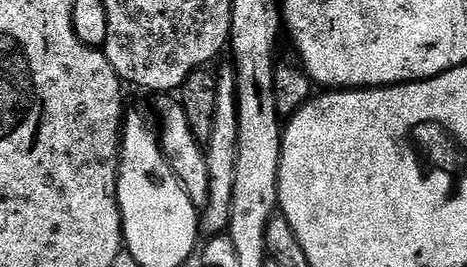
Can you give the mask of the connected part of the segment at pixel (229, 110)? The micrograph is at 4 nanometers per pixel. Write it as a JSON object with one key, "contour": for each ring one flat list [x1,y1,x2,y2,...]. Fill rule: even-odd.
{"contour":[[227,63,216,73,218,99,214,107,214,127,206,142,204,155,209,168,209,198,199,214,200,227,205,234,220,235,230,223,230,199,234,199,234,163,238,163,238,99,236,98,236,67]]}

